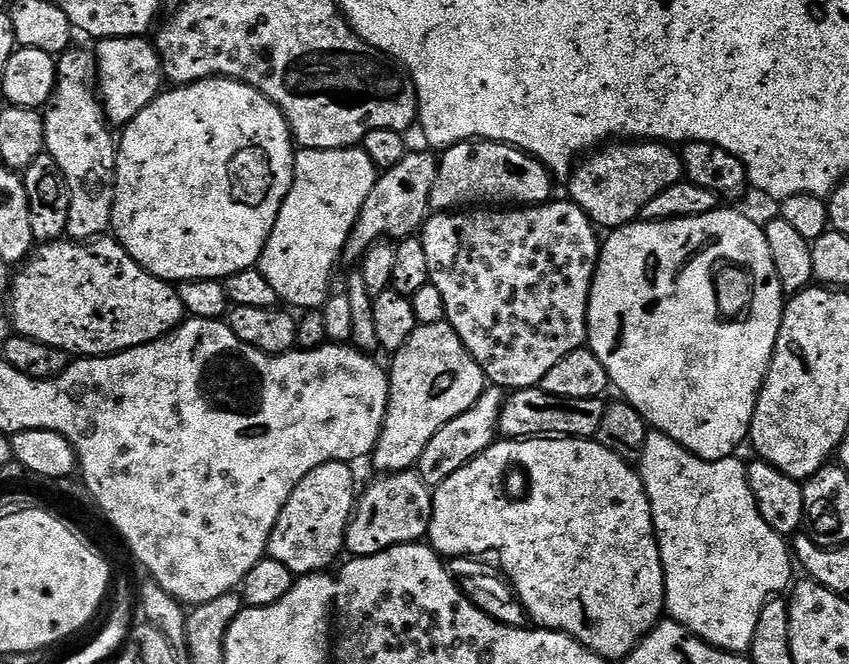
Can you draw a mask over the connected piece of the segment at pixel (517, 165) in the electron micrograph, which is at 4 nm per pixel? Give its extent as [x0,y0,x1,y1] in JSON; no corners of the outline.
[429,140,554,213]

